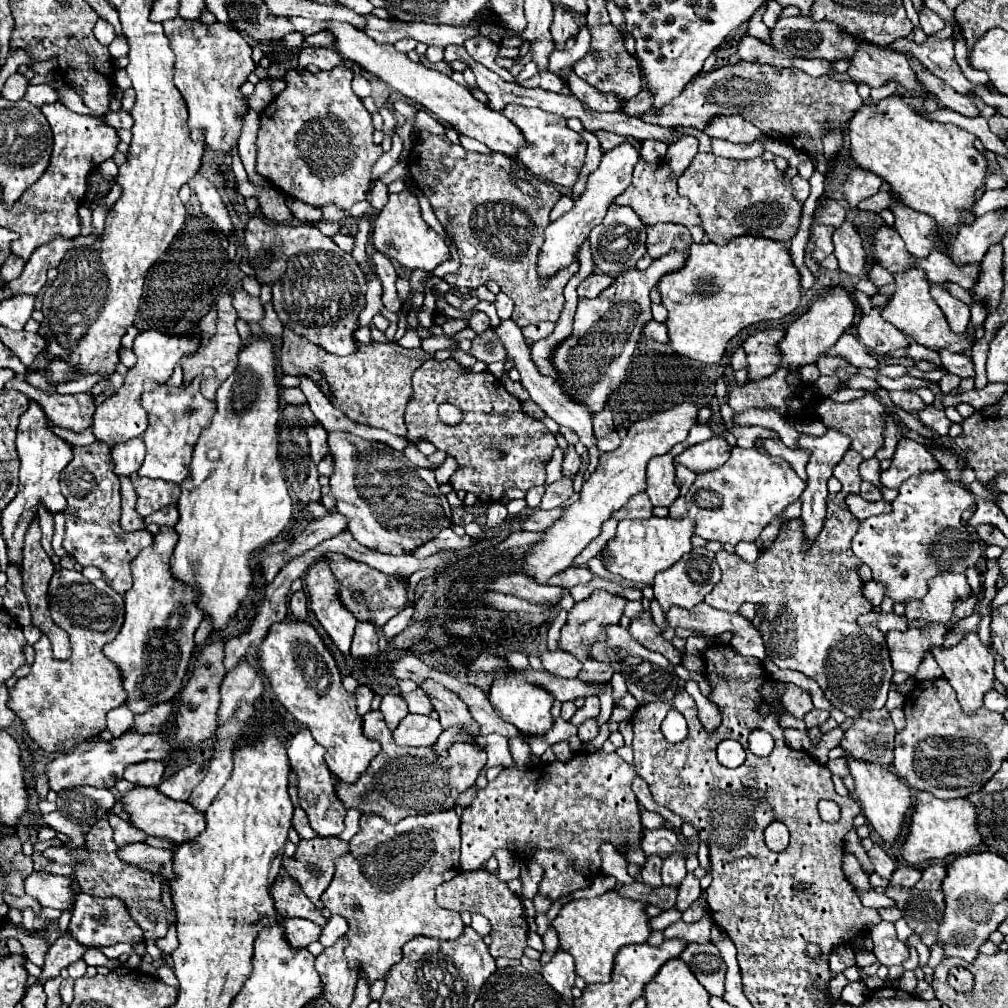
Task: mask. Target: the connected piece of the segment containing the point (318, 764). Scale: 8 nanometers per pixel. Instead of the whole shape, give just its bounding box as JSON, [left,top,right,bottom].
[288,727,346,835]

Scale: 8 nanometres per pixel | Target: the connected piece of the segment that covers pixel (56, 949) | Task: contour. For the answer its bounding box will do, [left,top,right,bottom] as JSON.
[36,933,84,985]

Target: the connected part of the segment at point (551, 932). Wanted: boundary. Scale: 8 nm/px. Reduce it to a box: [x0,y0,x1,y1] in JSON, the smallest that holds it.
[540,929,559,966]

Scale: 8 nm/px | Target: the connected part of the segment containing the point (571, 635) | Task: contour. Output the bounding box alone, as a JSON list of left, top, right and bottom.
[558,591,628,661]

